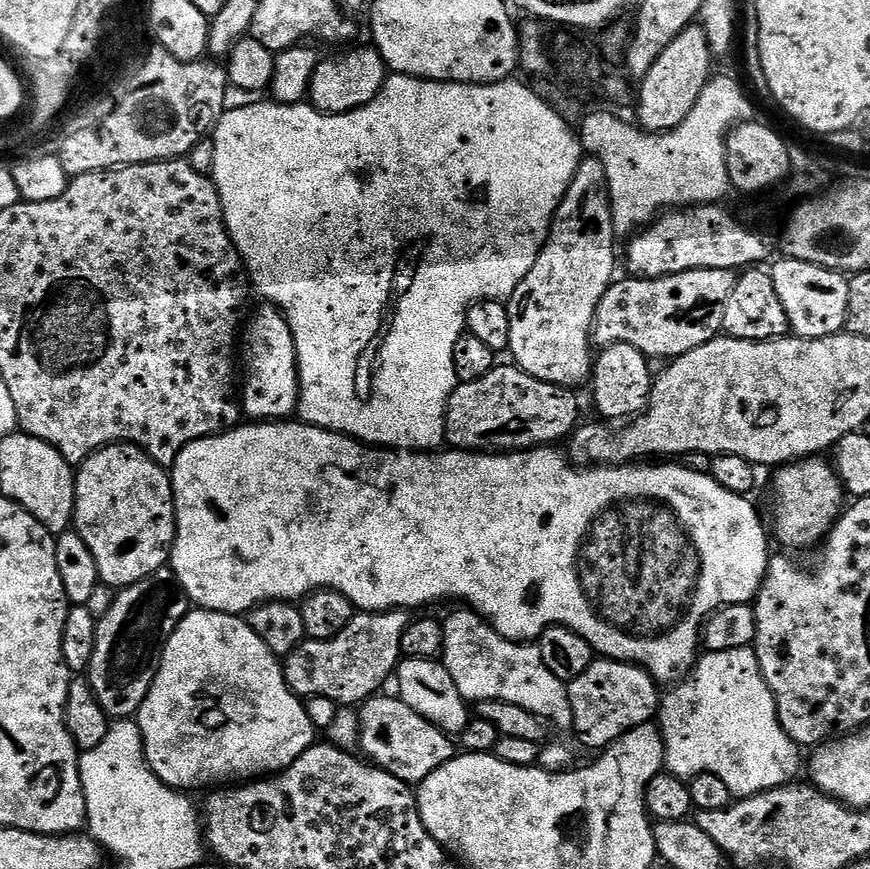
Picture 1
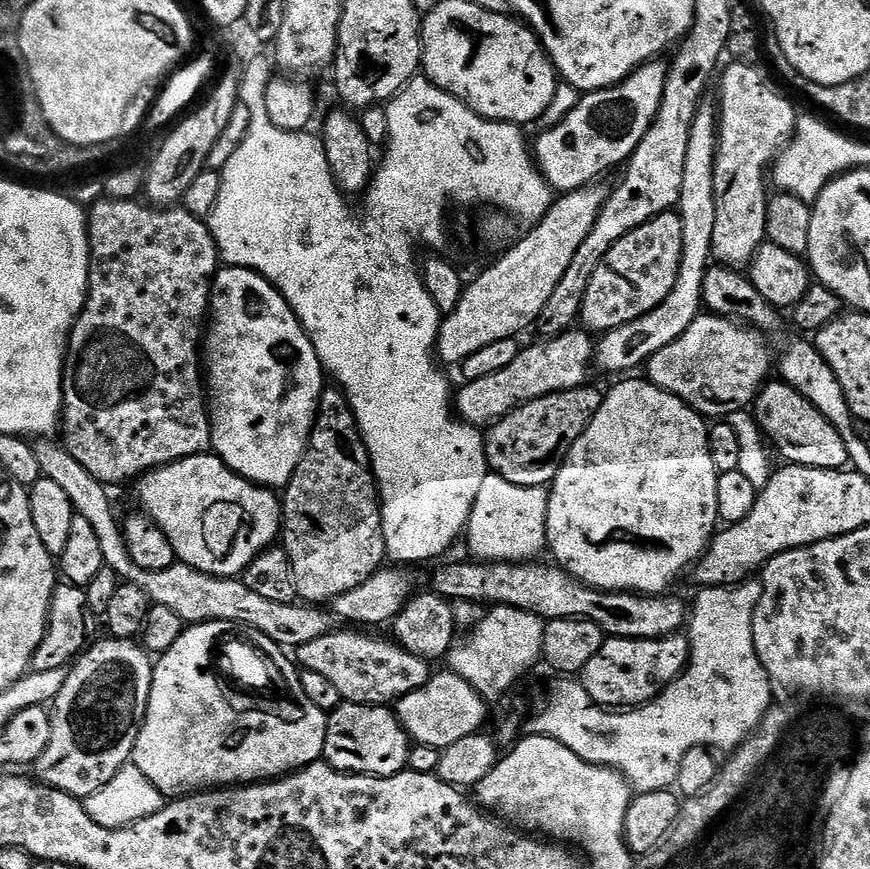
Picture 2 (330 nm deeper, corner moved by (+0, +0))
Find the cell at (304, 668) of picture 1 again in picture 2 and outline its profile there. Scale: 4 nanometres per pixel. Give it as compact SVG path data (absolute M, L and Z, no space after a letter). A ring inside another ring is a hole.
M333 630L306 646L295 649L294 660L303 670L314 670L314 674L323 674L338 689L341 701L350 704L391 705L401 696L410 694L426 686L430 675L429 661L405 652L399 644L388 640L375 640L372 636L363 636L363 631Z

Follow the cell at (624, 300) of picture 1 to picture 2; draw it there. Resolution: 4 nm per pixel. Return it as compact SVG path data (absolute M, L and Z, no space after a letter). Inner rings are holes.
M569 330L560 336L541 339L541 344L532 344L529 348L528 345L521 347L518 358L514 358L506 370L467 381L463 385L465 388L454 396L454 408L459 419L466 424L491 426L534 398L585 387L588 367L591 369L594 364L594 340L587 331L576 331Z

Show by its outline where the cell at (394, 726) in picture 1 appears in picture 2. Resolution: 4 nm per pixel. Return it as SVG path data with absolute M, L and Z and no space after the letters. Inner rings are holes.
M342 702L328 713L328 729L324 743L323 759L337 772L346 772L358 776L393 776L408 768L408 732L396 717L391 707L379 704L350 704Z

